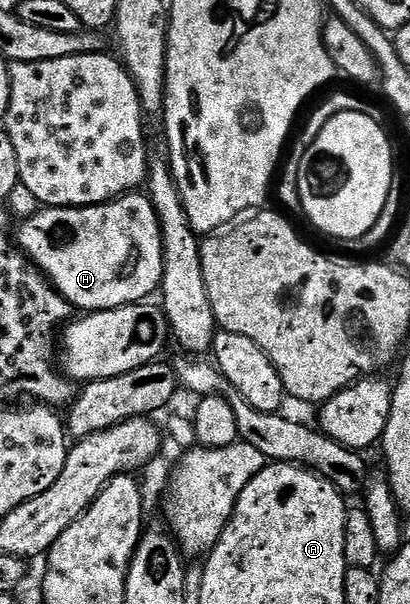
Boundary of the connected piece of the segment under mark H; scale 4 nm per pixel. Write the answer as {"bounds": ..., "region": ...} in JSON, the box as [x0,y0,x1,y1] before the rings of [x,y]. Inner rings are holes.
{"bounds":[16,192,162,312],"region":[[[131,192],[120,198],[114,198],[111,202],[105,202],[99,206],[52,206],[39,209],[39,214],[34,214],[22,227],[16,230],[16,246],[21,253],[25,254],[43,274],[46,275],[51,286],[70,303],[71,307],[80,309],[82,312],[96,310],[115,310],[121,306],[132,306],[147,301],[150,293],[157,291],[162,284],[162,238],[161,224],[149,197],[142,192]]]}

